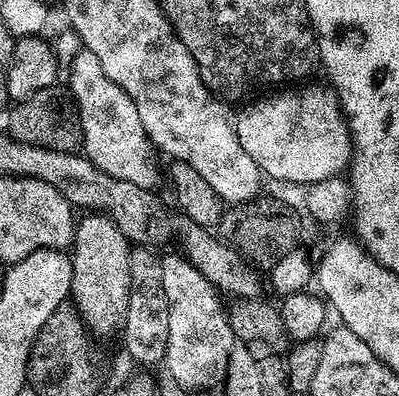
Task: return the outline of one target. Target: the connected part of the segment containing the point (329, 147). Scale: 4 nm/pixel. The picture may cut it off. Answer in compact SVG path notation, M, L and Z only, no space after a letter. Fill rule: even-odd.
M323 84L291 86L286 90L275 90L272 96L243 108L234 113L237 142L241 142L241 150L257 162L259 171L264 177L284 180L287 184L304 184L310 186L328 180L334 176L343 176L350 169L353 161L353 141L349 121L339 107L339 96L334 88Z

